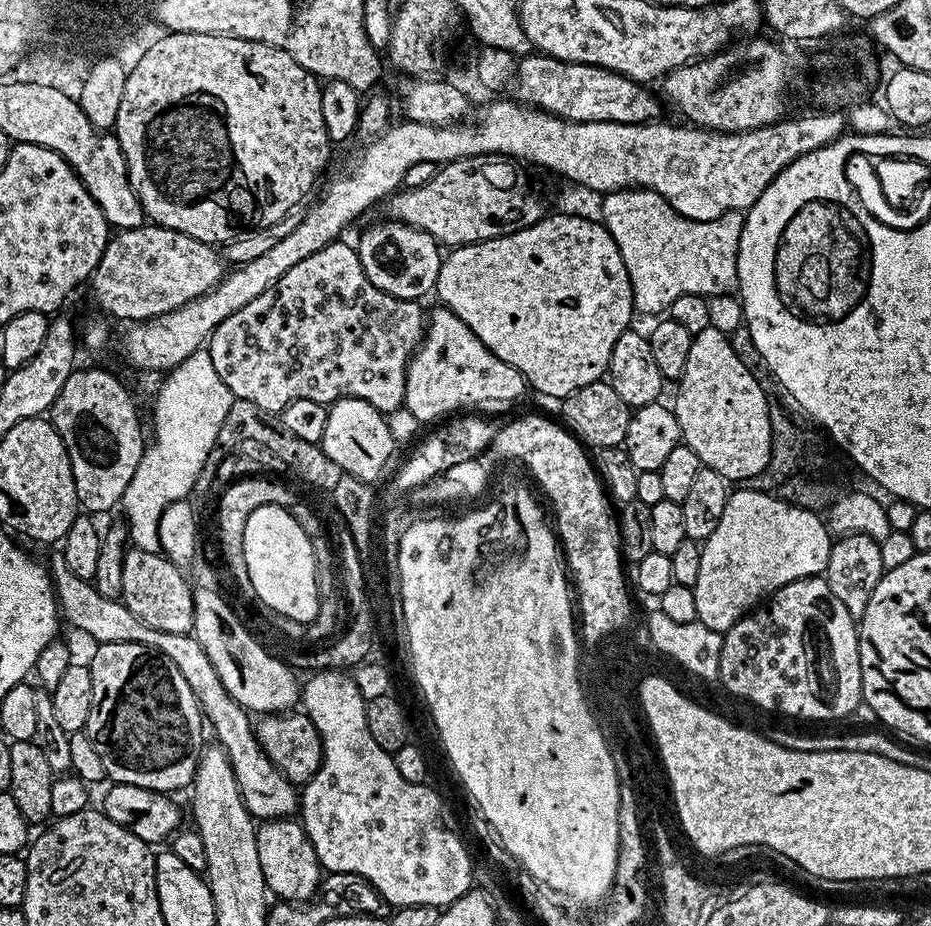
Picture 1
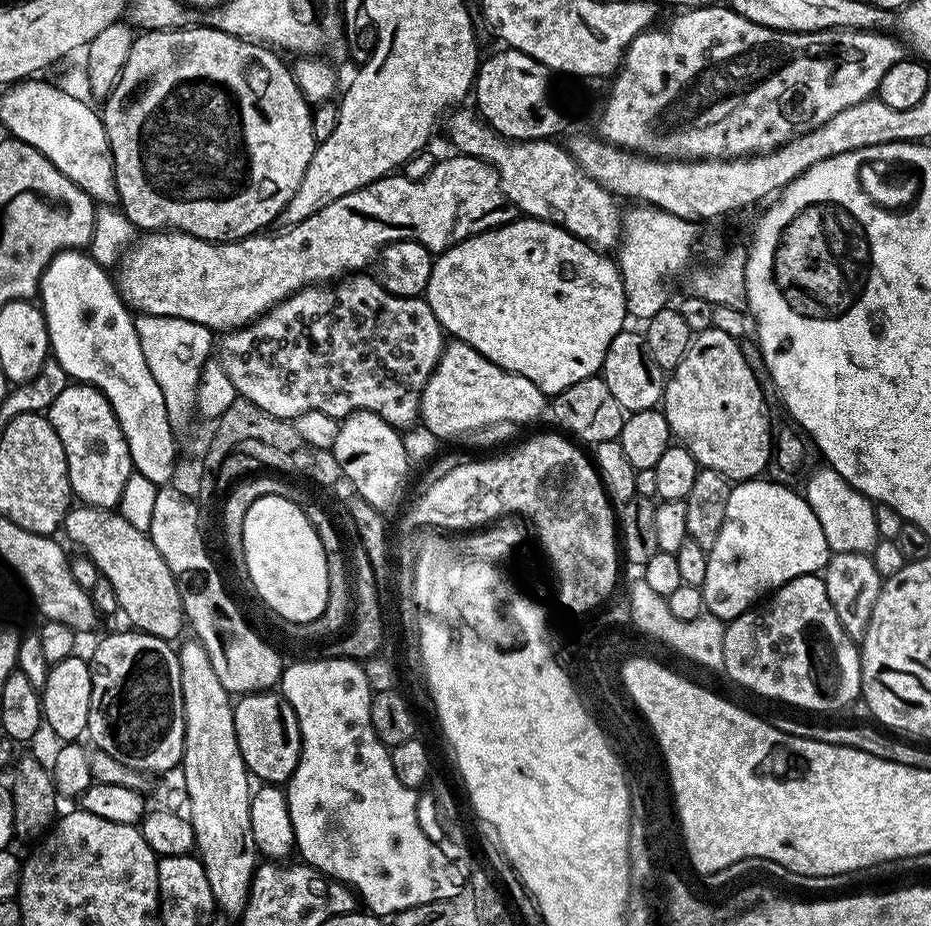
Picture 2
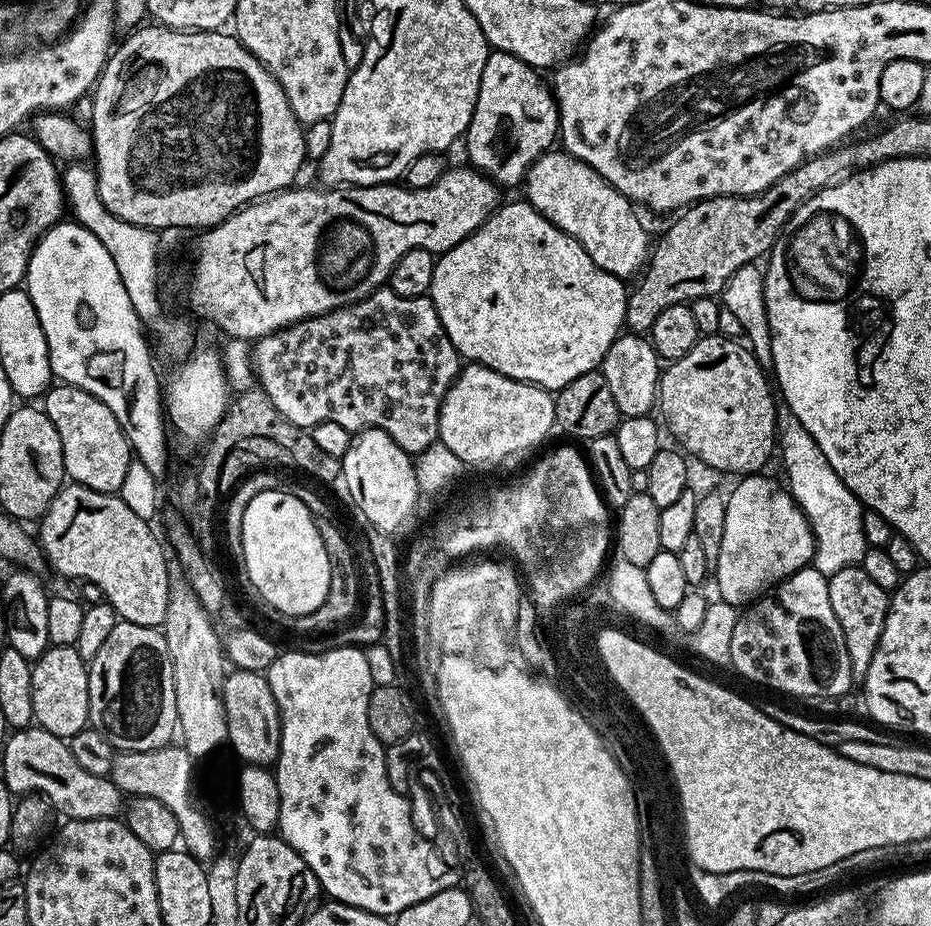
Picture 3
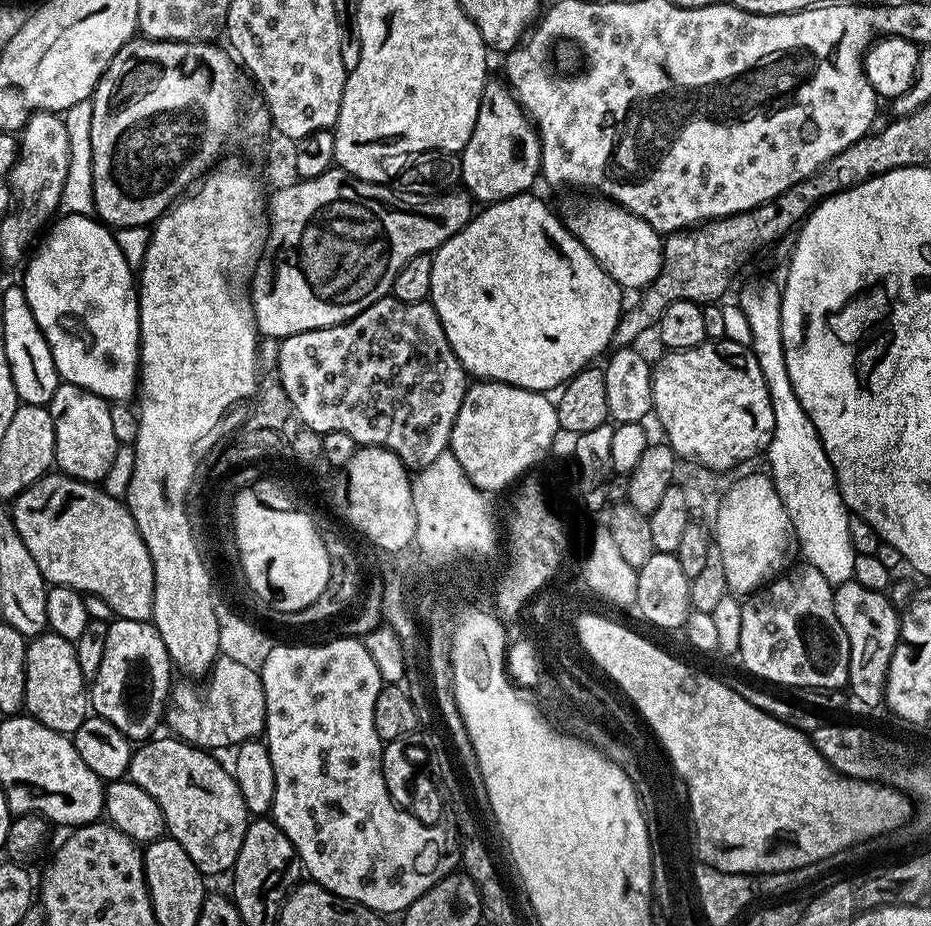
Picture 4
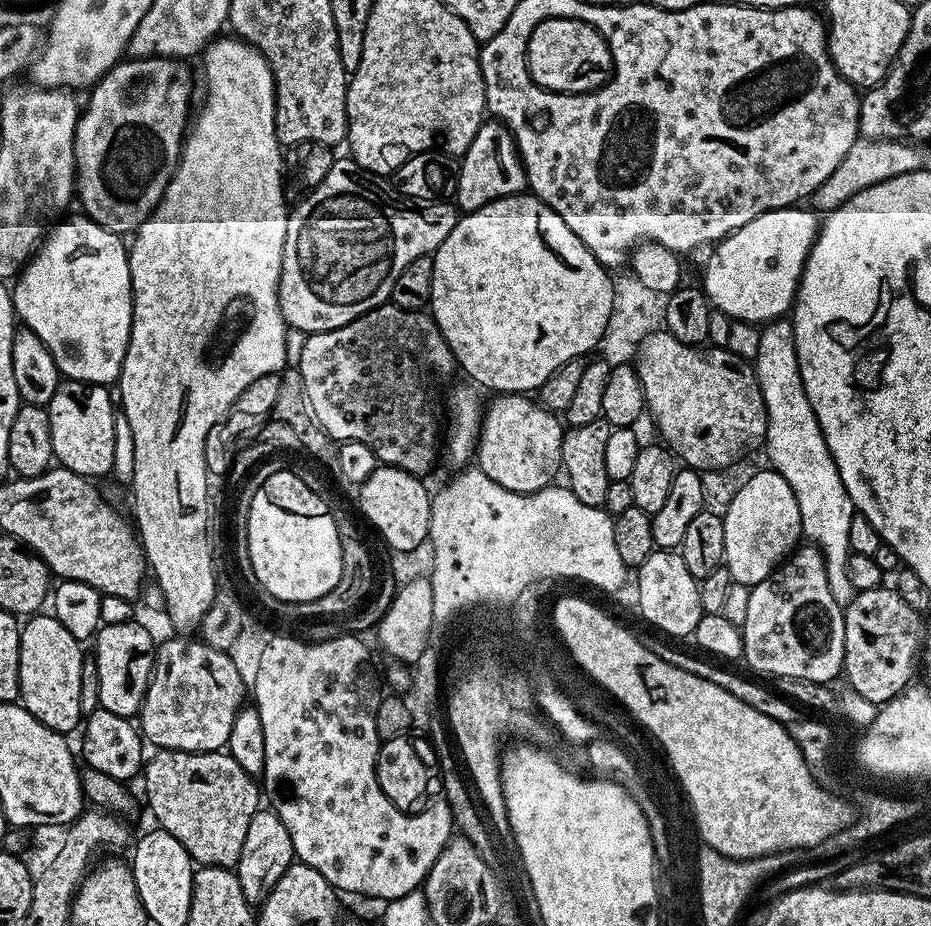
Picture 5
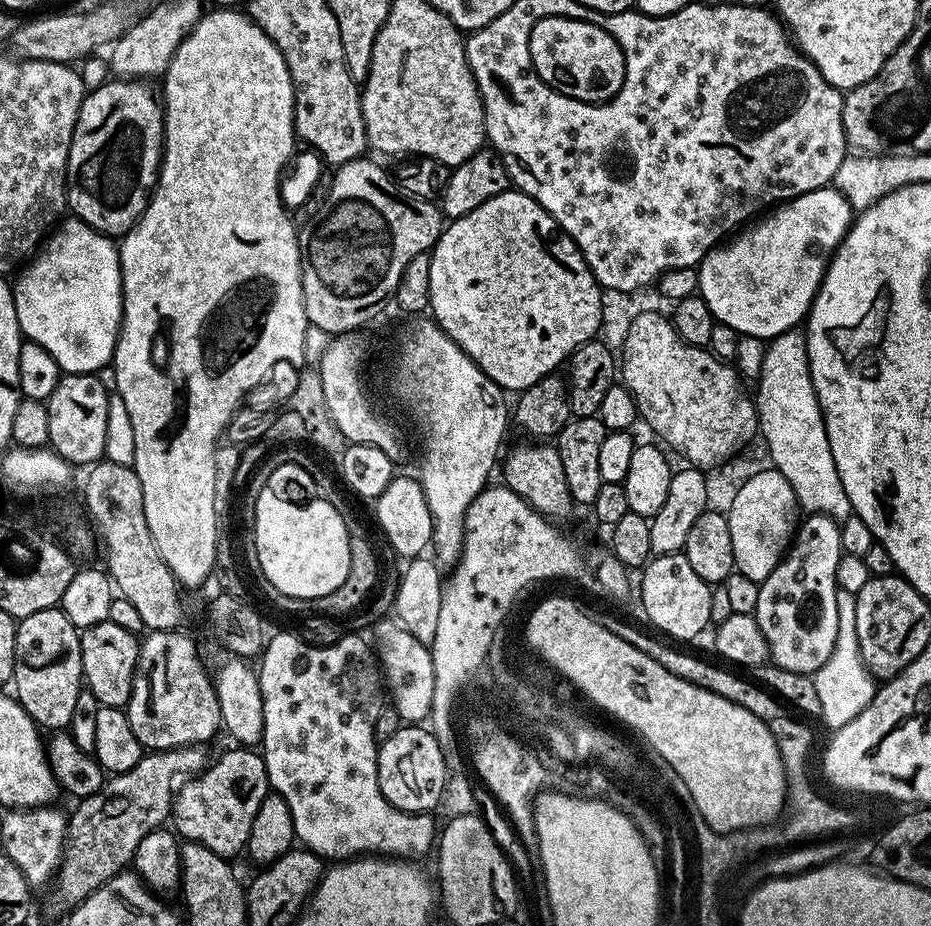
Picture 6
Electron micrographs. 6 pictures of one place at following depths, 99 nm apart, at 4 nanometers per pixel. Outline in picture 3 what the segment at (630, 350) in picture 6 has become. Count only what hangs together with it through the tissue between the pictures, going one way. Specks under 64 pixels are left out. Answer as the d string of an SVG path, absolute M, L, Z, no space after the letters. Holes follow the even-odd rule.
M719 334L715 336L701 336L690 350L690 354L671 361L671 363L661 371L658 412L664 415L665 421L663 420L663 423L666 425L666 428L666 423L668 423L668 428L672 431L673 438L677 440L675 443L679 445L687 455L702 458L702 462L706 462L706 466L714 466L719 472L735 472L737 474L759 473L761 469L763 469L760 467L762 467L771 456L774 456L774 449L778 444L778 429L776 427L776 410L778 404L777 401L772 401L773 389L770 387L769 377L767 380L764 376L767 376L765 369L760 367L756 357L752 355L751 351L749 351L739 339L729 338Z

